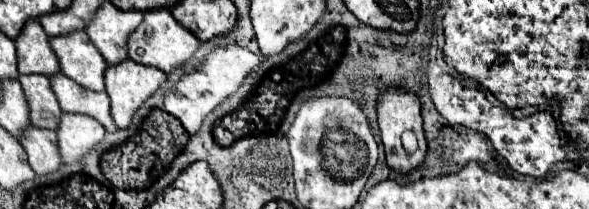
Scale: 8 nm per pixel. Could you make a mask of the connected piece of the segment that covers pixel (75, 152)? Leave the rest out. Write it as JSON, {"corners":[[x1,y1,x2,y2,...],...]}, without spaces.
{"corners":[[61,114,57,126,57,144,65,164,81,160,105,136,105,128,87,114]]}

